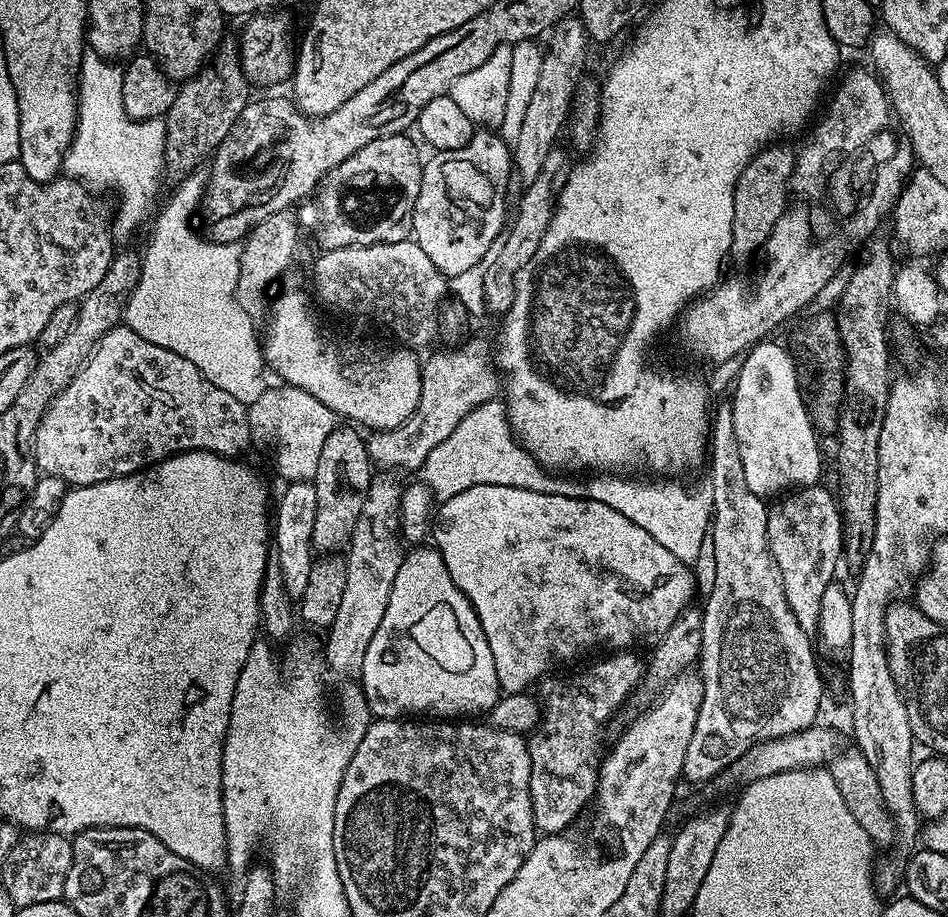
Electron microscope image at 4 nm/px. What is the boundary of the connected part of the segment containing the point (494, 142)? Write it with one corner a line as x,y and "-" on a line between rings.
476,130
461,148
433,151
432,157
423,161
424,173
420,193
412,211
412,230
418,246
426,250
430,262
438,266
445,277
453,278
474,266
482,259
492,244
501,239
506,228
504,222
504,195
508,192
508,179
513,179
512,150
495,131

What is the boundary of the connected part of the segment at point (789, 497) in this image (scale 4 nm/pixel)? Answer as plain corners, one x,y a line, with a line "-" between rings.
823,486
798,487
781,495
779,499
768,509
768,521
766,522
766,534
770,554
780,571
782,586
786,594
786,602
798,618
798,626
802,630
812,634
817,631
819,622
819,599
825,592
826,586
833,583
836,567
842,564
842,551
844,548
844,536
842,533
842,513
835,495
832,496

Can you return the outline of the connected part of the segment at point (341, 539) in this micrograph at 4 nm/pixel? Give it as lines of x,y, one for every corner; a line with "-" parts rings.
337,426
324,442
314,479
318,494
318,514
314,518
312,547
320,554
335,553
351,540
362,508
366,506
374,475
367,439
363,435
360,437
355,427
344,427
348,428

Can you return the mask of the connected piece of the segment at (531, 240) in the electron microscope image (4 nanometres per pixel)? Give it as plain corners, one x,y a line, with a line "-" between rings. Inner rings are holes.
560,146
552,148
550,153
547,154
546,161
543,163
542,170
539,171
537,178
527,183
525,187
527,190
520,200
516,218
513,224
511,221
501,241
499,256
496,261
491,263
491,267
485,269
484,292
486,308
491,313
494,311
497,314
503,314
513,304
516,275
536,253
540,238
549,224
549,219
552,217
557,192
568,180
570,159
568,160
562,148

